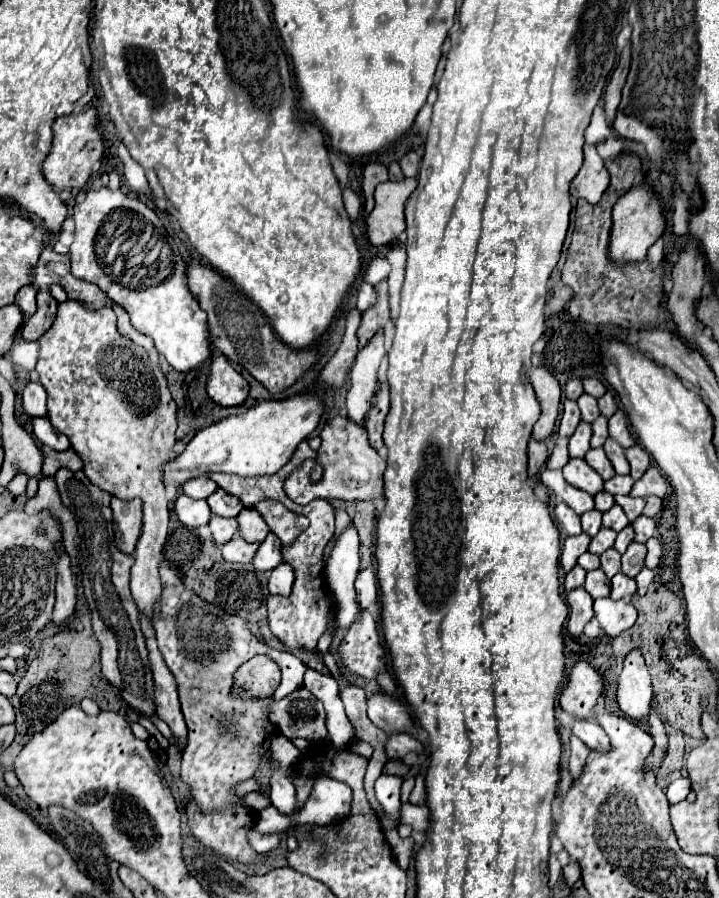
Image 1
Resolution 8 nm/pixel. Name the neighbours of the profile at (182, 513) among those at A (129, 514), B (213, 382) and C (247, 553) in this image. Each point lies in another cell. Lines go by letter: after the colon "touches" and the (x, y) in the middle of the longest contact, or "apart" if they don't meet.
A: apart
B: apart
C: apart

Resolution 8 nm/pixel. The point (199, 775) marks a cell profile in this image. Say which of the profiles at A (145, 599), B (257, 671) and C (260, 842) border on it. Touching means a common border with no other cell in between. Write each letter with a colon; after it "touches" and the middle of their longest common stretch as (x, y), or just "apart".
A: touches (161, 588)
B: touches (236, 670)
C: touches (250, 844)

